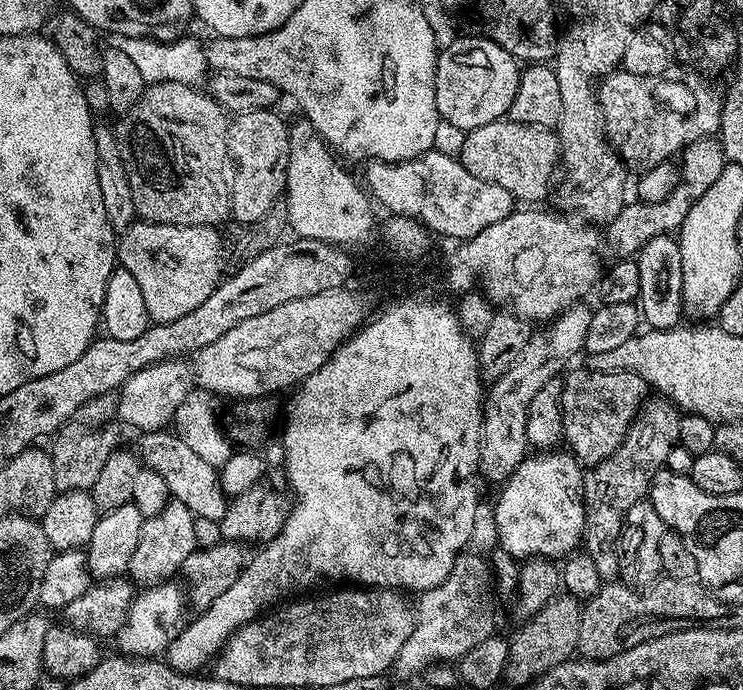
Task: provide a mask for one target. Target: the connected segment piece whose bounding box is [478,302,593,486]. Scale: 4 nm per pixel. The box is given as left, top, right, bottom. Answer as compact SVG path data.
M584 302L571 304L560 315L553 316L551 320L541 323L533 331L530 342L526 342L526 346L522 346L522 354L518 354L518 358L511 364L510 370L506 370L506 374L502 374L497 380L491 381L483 403L484 417L482 418L482 434L480 435L480 467L478 472L481 477L485 476L490 483L496 484L495 486L503 485L504 481L510 478L510 474L514 474L516 467L524 461L524 457L529 455L530 445L526 438L526 414L530 410L530 402L534 399L534 394L538 394L540 387L545 382L550 382L550 378L563 373L565 371L564 363L576 351L579 353L583 349L593 313L593 309L587 308L586 305L587 303Z

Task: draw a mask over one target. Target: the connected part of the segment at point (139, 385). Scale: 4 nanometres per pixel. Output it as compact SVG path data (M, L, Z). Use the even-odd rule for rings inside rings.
M187 359L163 360L154 366L146 366L146 370L138 370L138 374L130 377L118 390L120 420L127 427L129 424L137 428L140 434L167 429L175 421L178 406L186 402L193 388L194 368Z

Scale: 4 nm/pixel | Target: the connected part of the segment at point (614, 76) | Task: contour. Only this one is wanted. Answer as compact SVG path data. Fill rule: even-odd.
M673 66L657 73L656 76L613 70L599 81L598 99L604 134L609 144L633 173L639 174L659 164L669 163L677 153L687 148L689 144L693 144L695 140L702 140L719 133L722 96L719 91L716 93L715 86L708 80L711 79L705 78L691 66Z

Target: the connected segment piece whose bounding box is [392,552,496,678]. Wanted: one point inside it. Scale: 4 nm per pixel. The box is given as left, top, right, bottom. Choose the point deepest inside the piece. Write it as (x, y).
(452, 618)

